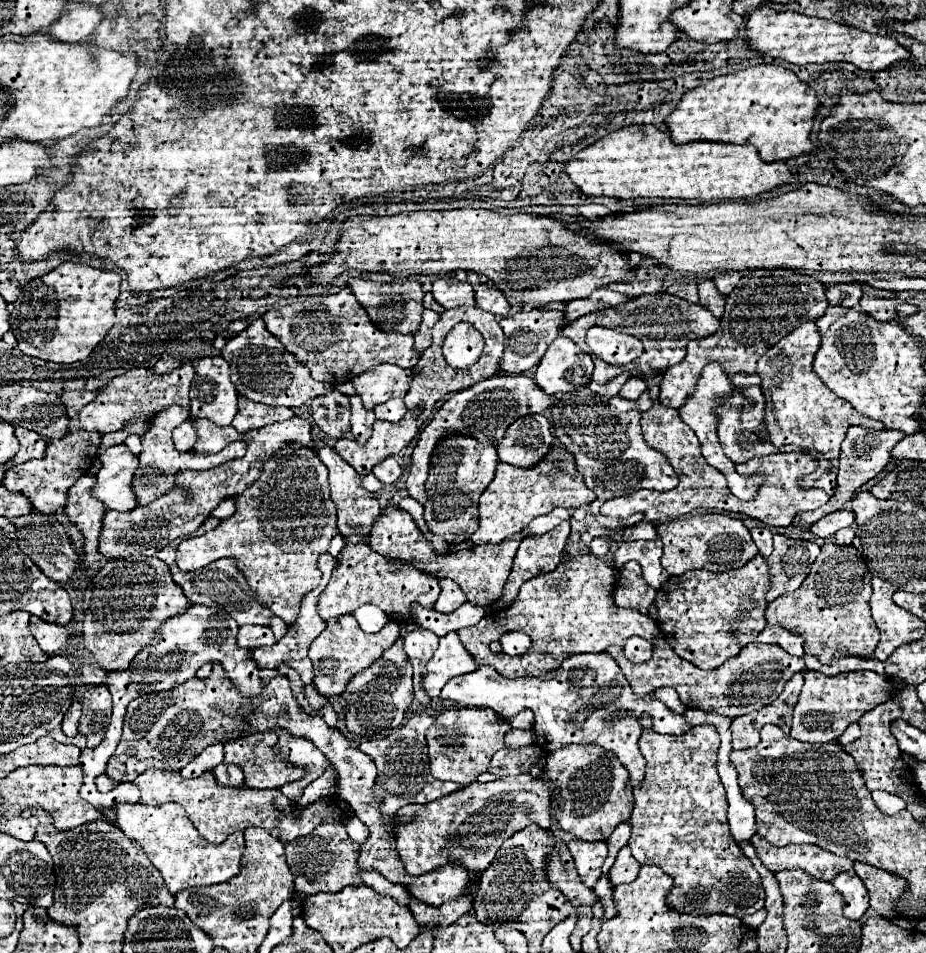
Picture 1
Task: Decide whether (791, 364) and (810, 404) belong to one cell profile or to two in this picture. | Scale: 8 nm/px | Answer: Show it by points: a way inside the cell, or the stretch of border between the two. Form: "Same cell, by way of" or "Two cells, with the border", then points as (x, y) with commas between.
Same cell, by way of (809, 388)

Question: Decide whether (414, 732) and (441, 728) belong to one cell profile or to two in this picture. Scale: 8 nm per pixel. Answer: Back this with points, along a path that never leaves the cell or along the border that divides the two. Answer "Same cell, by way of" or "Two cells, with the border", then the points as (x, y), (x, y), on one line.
Two cells, with the border (434, 716), (434, 722), (426, 733), (431, 774), (438, 781), (451, 781), (465, 786)

